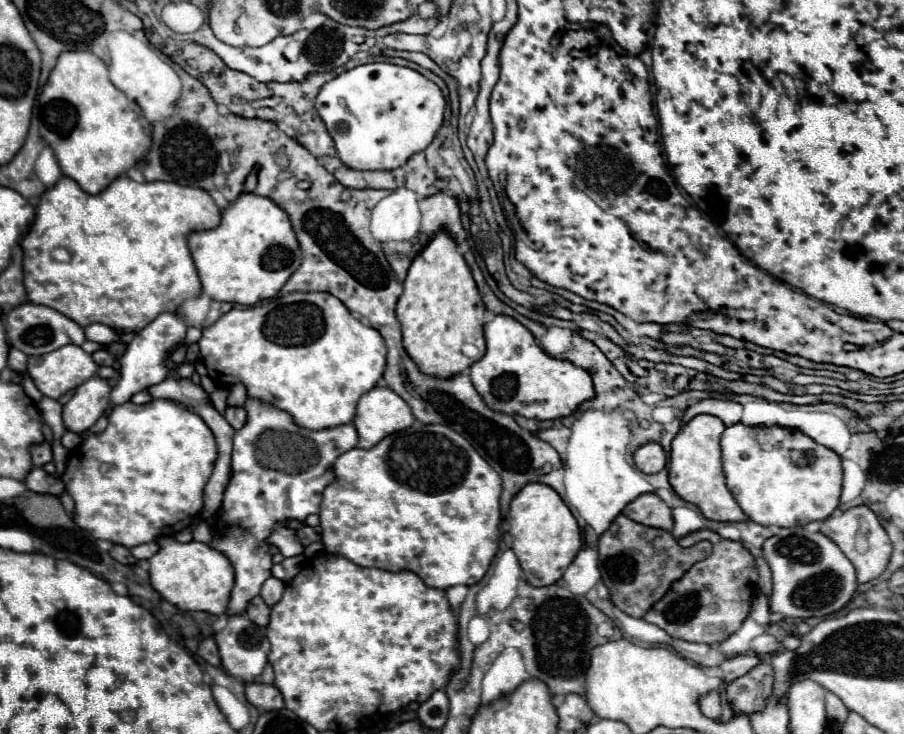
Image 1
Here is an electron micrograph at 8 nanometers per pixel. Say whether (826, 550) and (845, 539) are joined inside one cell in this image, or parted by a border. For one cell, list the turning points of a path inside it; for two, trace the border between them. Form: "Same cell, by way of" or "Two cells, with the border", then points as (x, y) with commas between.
Two cells, with the border (820, 533), (828, 537), (829, 540), (832, 540), (850, 560), (856, 572), (858, 585)

